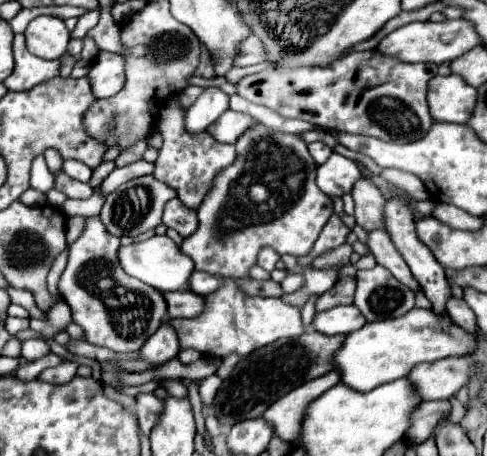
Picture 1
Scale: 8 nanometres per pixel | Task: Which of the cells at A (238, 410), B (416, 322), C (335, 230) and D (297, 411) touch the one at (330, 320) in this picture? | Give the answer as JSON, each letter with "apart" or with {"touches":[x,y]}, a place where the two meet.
{"A":{"touches":[325,333]},"B":{"touches":[356,330]},"C":"apart","D":"apart"}

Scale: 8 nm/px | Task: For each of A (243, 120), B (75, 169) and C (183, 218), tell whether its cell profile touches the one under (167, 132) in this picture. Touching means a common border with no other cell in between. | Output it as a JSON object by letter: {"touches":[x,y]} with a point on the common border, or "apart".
{"A":{"touches":[218,140]},"B":"apart","C":{"touches":[185,205]}}

